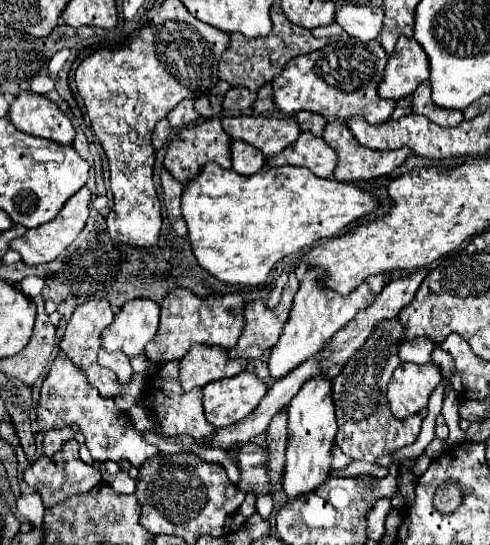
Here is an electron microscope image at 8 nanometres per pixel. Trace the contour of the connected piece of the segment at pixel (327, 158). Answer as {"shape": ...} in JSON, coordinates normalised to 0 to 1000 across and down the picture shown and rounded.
{"shape":[[[614,244],[602,262],[582,270],[545,303],[553,306],[606,303],[635,310],[651,325],[676,325],[688,303],[688,284],[655,251],[643,251],[635,244]]]}

